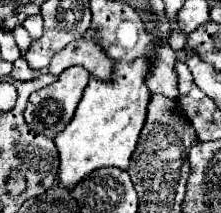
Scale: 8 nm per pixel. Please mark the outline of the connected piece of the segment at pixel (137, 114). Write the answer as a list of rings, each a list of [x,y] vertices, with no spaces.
[[[136,59],[132,63],[116,63],[114,77],[108,83],[90,79],[70,125],[54,139],[60,153],[58,177],[62,187],[74,189],[74,185],[100,167],[128,169],[150,99],[150,91],[142,83],[146,73],[146,61]]]

